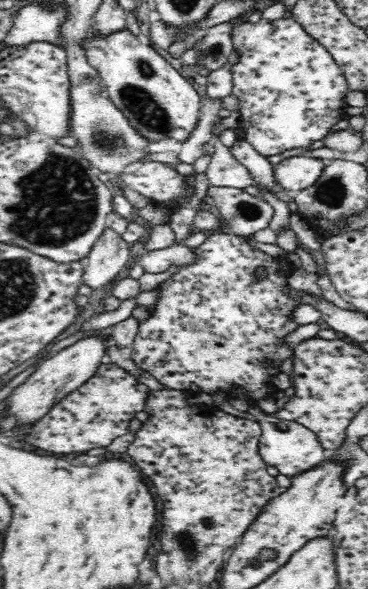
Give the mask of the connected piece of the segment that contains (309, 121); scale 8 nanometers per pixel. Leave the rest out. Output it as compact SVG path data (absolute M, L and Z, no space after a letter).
M292 17L281 18L275 21L269 21L265 18L261 18L257 23L251 23L249 20L245 20L242 23L236 23L232 27L232 42L234 51L239 55L237 63L229 64L233 78L232 94L239 99L239 113L241 114L241 121L239 129L245 132L245 141L248 141L255 151L261 153L264 157L270 157L273 155L279 155L287 149L295 149L295 147L309 147L315 141L323 140L331 130L331 127L337 125L347 119L346 110L348 104L346 103L346 96L349 92L349 84L347 84L347 78L343 75L343 70L339 67L339 64L333 59L333 56L321 45L315 41L305 30L303 26Z

